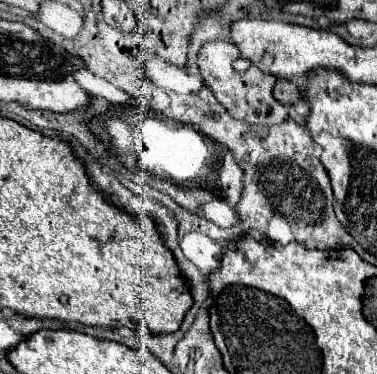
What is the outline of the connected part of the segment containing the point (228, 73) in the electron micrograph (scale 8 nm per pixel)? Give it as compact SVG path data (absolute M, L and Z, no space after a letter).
M220 39L214 43L206 43L200 51L200 71L204 77L204 83L212 89L214 97L228 109L228 113L236 119L244 119L248 123L256 125L278 125L288 119L288 105L282 105L280 101L272 99L272 87L274 87L274 75L268 75L260 71L258 67L250 67L248 71L240 73L234 71L232 61L240 57L240 51L234 43Z

